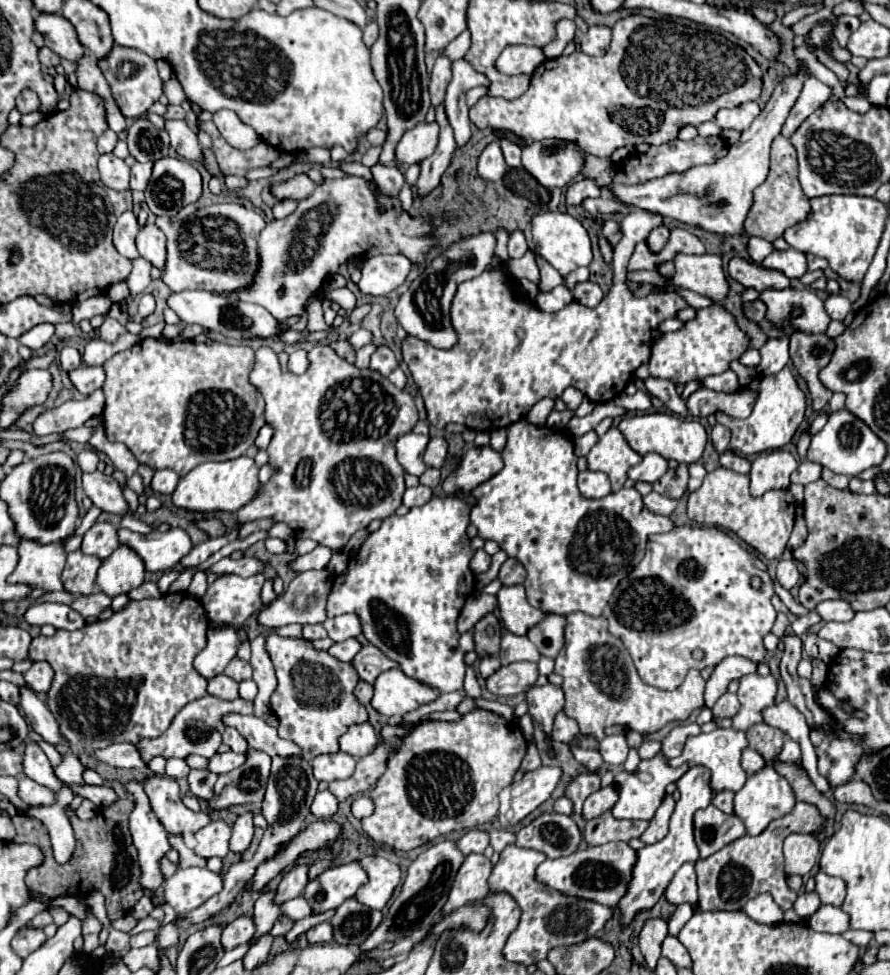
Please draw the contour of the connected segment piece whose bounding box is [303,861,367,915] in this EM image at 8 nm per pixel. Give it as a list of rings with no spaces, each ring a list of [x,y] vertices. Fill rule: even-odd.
[[[357,861],[325,869],[321,875],[317,875],[309,885],[305,887],[305,899],[309,901],[313,915],[319,915],[329,909],[337,909],[345,899],[353,897],[355,891],[367,881],[365,871]],[[325,893],[325,897],[321,895]],[[321,895],[321,899],[317,899]]]

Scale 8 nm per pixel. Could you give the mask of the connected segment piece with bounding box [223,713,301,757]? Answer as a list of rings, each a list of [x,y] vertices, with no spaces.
[[[227,713],[223,717],[223,725],[237,729],[247,739],[247,743],[249,743],[251,749],[263,751],[269,757],[275,757],[275,755],[281,755],[281,757],[301,755],[301,749],[297,745],[293,745],[293,741],[281,739],[277,735],[277,727],[269,725],[265,721],[265,717]]]

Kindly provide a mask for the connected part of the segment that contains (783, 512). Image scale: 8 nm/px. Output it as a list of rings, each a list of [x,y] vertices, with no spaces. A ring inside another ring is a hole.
[[[715,469],[707,473],[703,485],[689,495],[687,515],[691,521],[707,523],[719,529],[729,529],[751,545],[759,555],[767,559],[779,559],[787,547],[793,521],[795,521],[795,499],[787,489],[769,491],[763,497],[749,495],[749,475],[733,473],[729,469]]]

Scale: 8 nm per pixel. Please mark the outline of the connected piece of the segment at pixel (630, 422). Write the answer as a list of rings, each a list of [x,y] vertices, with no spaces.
[[[651,413],[651,415],[635,415],[635,417],[623,417],[619,423],[619,431],[627,439],[629,447],[637,451],[639,455],[647,453],[659,453],[665,459],[675,461],[699,461],[707,443],[707,433],[701,423],[697,421],[685,421],[675,415],[667,413]]]

